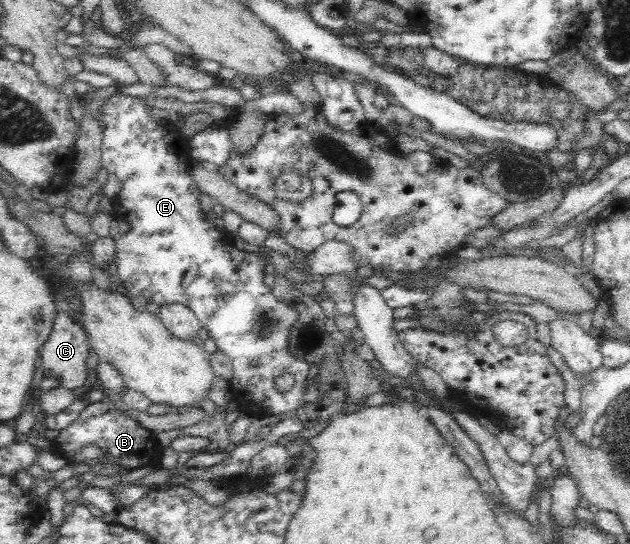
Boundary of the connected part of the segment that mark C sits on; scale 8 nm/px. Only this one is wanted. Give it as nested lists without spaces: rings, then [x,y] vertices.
[[[61,308],[55,318],[49,338],[45,340],[45,344],[41,348],[41,360],[38,365],[38,369],[41,370],[40,374],[57,379],[60,387],[65,390],[74,391],[87,382],[86,363],[90,356],[90,350],[84,328],[72,319],[65,309]]]

